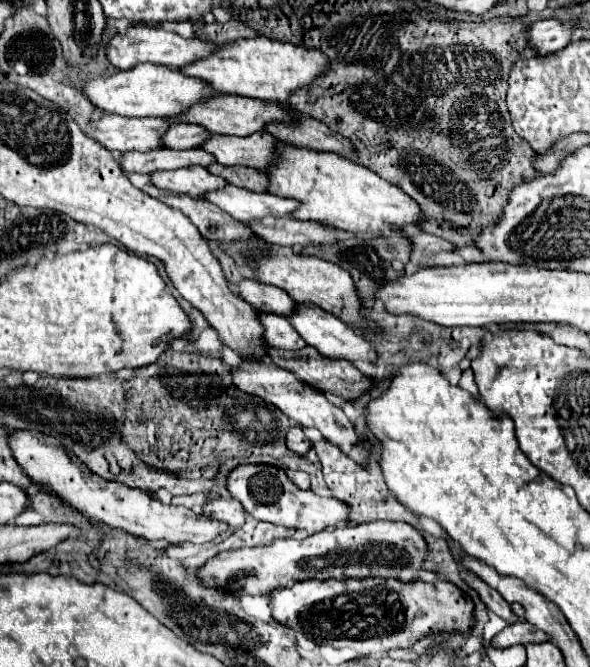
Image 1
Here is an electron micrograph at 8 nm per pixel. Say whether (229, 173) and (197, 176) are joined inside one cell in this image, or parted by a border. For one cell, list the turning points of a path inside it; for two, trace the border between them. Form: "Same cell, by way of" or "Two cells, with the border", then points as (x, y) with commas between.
Two cells, with the border (208, 168), (208, 170), (211, 173), (213, 173), (213, 175), (218, 175), (219, 177), (225, 178), (230, 184)

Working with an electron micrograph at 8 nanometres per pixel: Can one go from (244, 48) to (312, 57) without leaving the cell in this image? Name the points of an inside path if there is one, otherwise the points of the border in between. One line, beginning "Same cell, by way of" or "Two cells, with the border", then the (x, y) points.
Same cell, by way of (299, 65)

